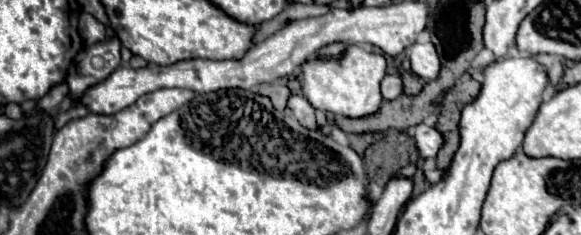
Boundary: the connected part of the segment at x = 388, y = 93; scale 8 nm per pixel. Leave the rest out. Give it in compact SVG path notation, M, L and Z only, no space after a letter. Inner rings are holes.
M390 74L382 80L382 86L380 86L380 92L382 92L382 98L384 100L394 100L402 94L402 80L398 74Z

